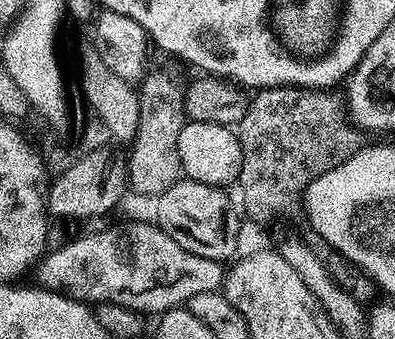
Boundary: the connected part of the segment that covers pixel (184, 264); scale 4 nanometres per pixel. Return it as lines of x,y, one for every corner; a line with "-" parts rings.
153,221
125,223
122,227
93,231
90,235
81,235
78,239
73,239
70,243
65,243
52,251
53,248
37,264
36,282
44,290
65,295
69,301
84,305
114,303
142,313
150,313
149,311
164,313
172,311
174,307
188,304
189,299
195,297
195,293
221,291
223,287
223,267
218,260
187,253
183,245
179,245
179,241
171,241
171,237
167,237
167,233

